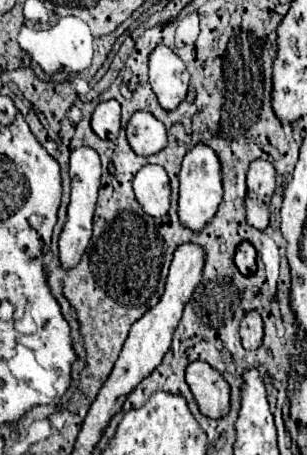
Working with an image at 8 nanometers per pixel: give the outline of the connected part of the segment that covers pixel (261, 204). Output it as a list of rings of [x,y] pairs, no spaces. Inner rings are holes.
[[[255,159],[247,171],[247,221],[255,229],[265,229],[269,223],[269,201],[275,192],[275,167],[269,161]]]

